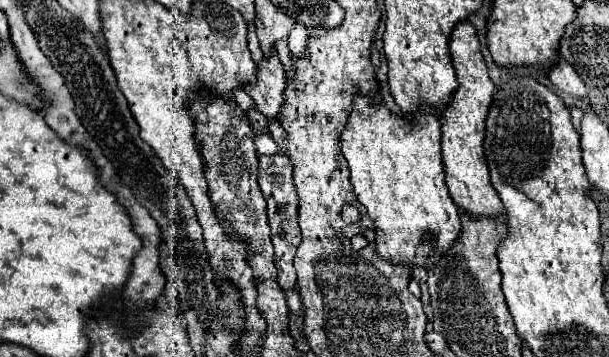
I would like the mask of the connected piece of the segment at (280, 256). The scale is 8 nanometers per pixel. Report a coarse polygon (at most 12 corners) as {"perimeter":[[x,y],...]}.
{"perimeter":[[262,155],[266,199],[278,285],[296,287],[298,195],[290,159]]}

